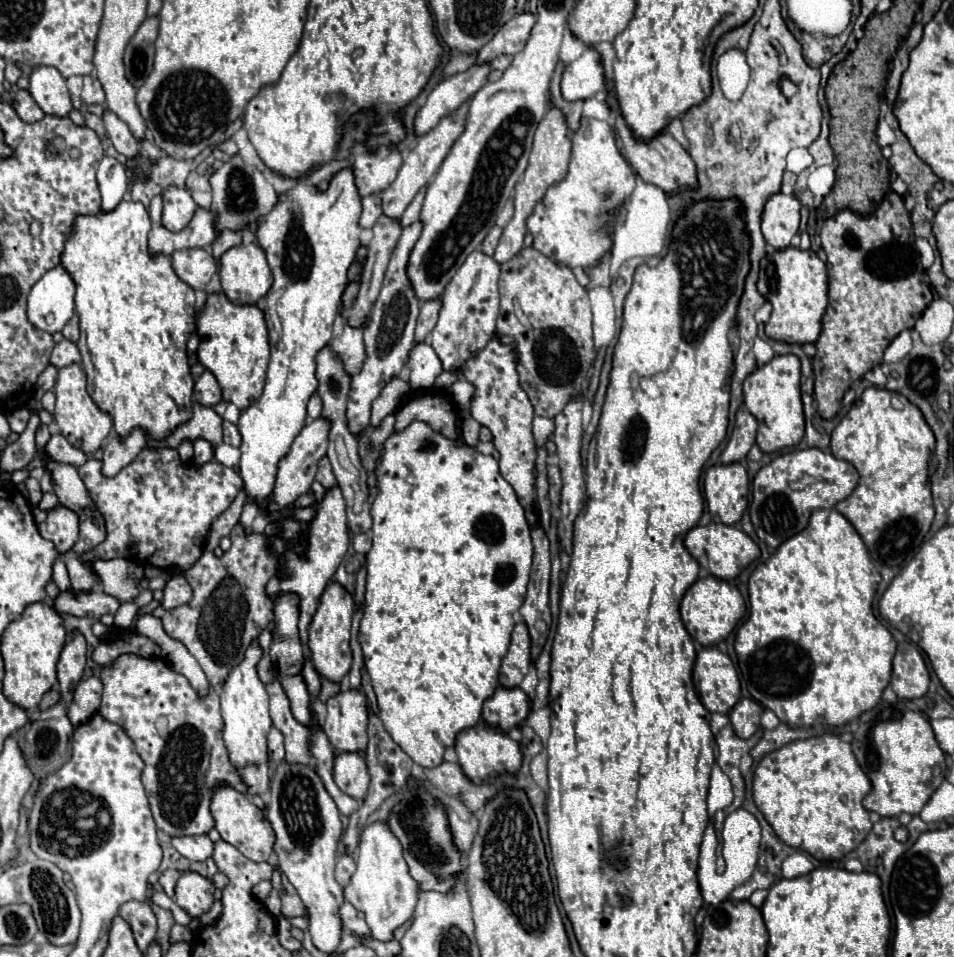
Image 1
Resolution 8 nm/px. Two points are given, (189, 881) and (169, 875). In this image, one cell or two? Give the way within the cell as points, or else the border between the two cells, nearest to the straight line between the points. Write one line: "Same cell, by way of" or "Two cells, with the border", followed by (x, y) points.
Two cells, with the border (174, 899), (175, 885), (178, 881), (178, 878), (180, 878), (181, 876), (181, 870)

